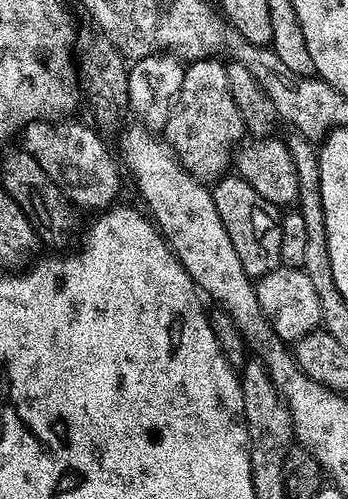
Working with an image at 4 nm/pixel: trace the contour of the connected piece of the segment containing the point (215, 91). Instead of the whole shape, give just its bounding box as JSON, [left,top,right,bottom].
[161,57,244,180]

